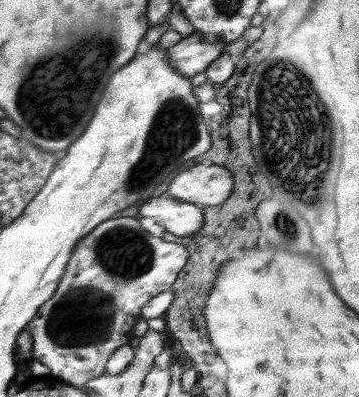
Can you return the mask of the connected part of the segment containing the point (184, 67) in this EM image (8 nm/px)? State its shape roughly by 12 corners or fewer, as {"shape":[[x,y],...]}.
{"shape":[[193,33],[167,48],[167,61],[189,78],[223,53],[222,42]]}

